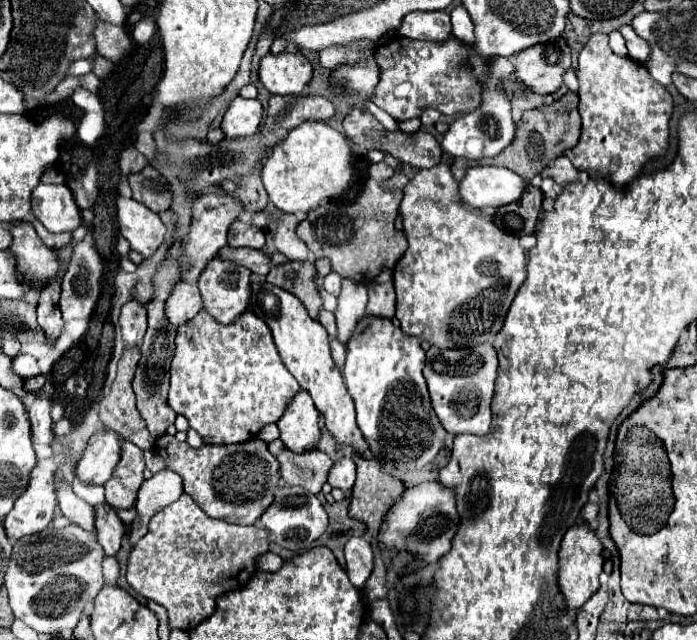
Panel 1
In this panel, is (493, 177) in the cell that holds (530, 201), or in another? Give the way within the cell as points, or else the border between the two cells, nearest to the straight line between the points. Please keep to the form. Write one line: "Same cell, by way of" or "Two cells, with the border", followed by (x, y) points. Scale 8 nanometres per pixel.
Two cells, with the border (507, 205), (511, 202), (516, 202), (517, 200), (519, 200), (519, 198), (521, 198), (521, 196), (523, 195), (525, 188), (528, 185), (530, 185)

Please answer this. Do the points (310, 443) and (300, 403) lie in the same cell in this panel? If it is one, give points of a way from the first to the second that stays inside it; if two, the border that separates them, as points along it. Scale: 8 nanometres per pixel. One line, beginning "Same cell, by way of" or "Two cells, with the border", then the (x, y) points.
Same cell, by way of (307, 423)

